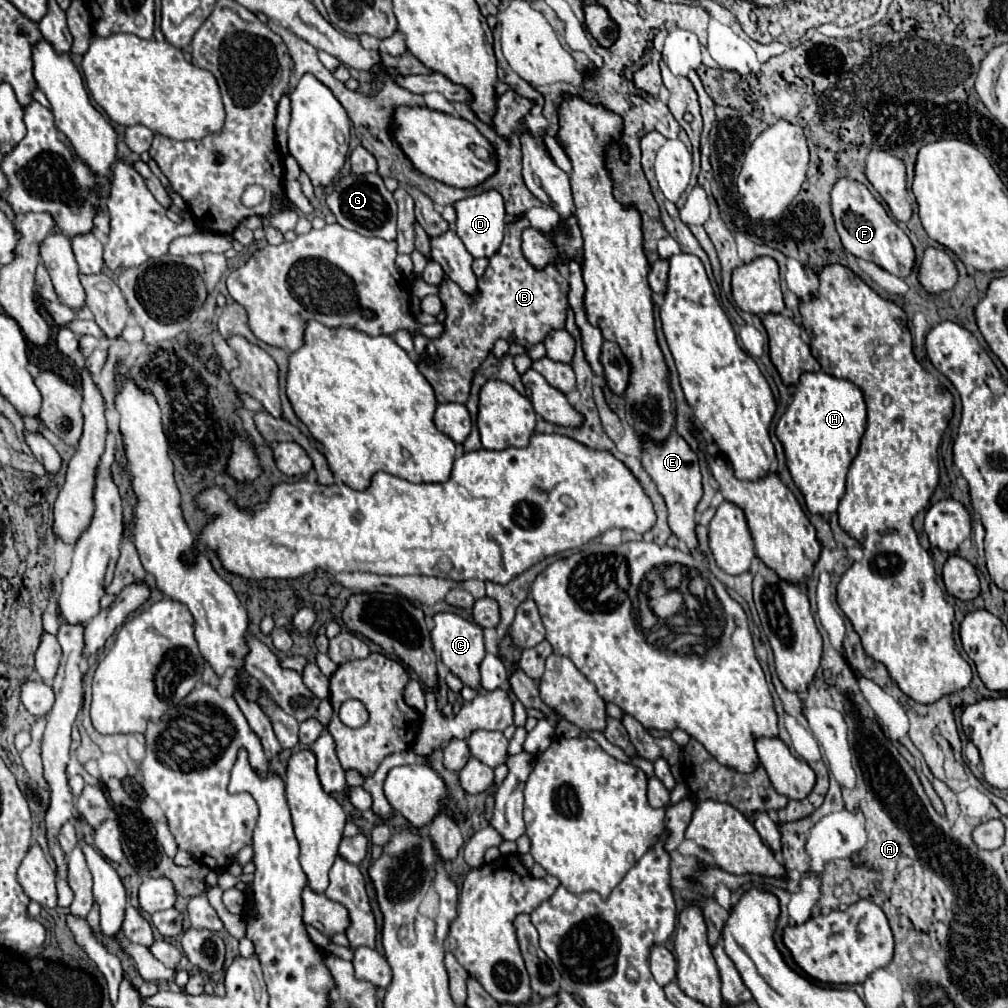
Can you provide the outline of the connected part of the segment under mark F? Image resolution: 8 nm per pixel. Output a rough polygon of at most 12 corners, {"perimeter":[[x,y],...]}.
{"perimeter":[[839,178],[831,210],[841,244],[893,276],[915,264],[907,234],[867,186]]}

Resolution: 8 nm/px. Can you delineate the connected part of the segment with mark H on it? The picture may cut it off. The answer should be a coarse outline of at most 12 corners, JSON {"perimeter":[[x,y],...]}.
{"perimeter":[[801,376],[775,428],[811,514],[845,494],[865,432],[853,382]]}

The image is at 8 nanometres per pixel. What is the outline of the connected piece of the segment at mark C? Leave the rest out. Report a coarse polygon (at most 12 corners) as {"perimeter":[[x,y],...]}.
{"perimeter":[[453,612],[433,616],[443,664],[479,688],[483,628]]}

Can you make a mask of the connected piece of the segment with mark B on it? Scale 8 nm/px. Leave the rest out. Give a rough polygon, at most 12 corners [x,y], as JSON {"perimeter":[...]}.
{"perimeter":[[527,214],[465,294],[447,276],[445,332],[419,362],[439,404],[467,402],[499,338],[529,350],[565,326],[563,266],[521,250]]}

